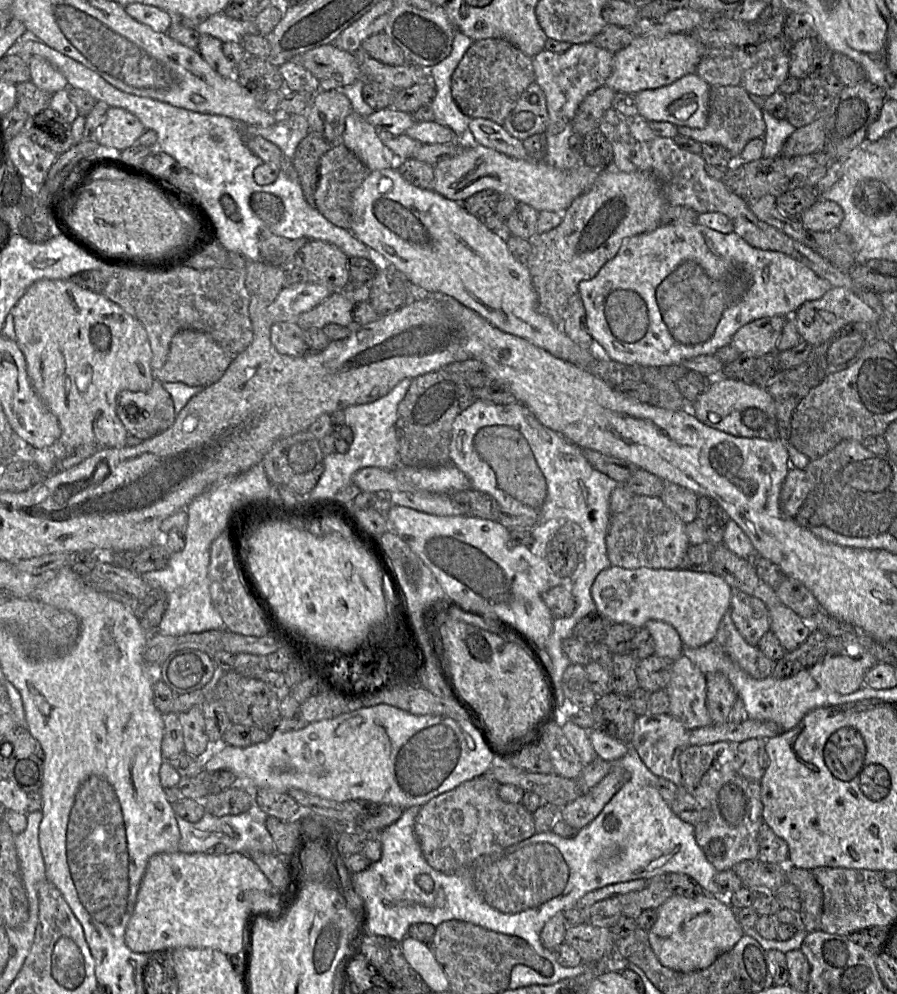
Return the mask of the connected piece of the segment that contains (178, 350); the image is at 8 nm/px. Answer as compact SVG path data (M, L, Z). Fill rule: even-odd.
M182 330L172 338L167 360L159 371L154 372L154 377L161 383L183 383L192 387L212 385L221 379L233 359L234 356L209 335L195 330Z

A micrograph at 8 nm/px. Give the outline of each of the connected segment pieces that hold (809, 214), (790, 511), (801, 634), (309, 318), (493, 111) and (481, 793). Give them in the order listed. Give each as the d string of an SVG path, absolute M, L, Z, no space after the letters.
M820 199L799 217L805 229L815 232L838 230L844 217L843 209L831 200Z
M790 468L779 493L781 512L789 518L794 518L808 493L809 483L805 470Z
M784 604L768 608L770 630L776 635L786 652L799 647L809 636L812 627Z
M334 292L325 301L301 314L295 323L304 331L323 329L328 324L353 326L355 306L356 304L347 299L342 292Z
M506 39L474 41L451 78L451 92L460 110L470 118L485 118L503 125L522 93L535 82L533 57Z
M478 776L420 807L414 833L430 866L443 873L454 873L477 858L500 852L536 834L532 813L521 803L501 800L499 785L493 779Z

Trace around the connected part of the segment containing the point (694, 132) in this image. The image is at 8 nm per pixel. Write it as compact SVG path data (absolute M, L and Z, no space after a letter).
M740 85L712 86L709 95L709 115L707 125L702 128L678 127L678 134L699 143L719 144L738 160L746 144L764 136L766 125L760 108L750 99L749 93Z

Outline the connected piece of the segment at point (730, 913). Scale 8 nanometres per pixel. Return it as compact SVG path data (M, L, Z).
M673 894L657 909L658 918L648 931L650 946L662 965L680 972L703 970L745 935L737 911L719 895L688 898Z

